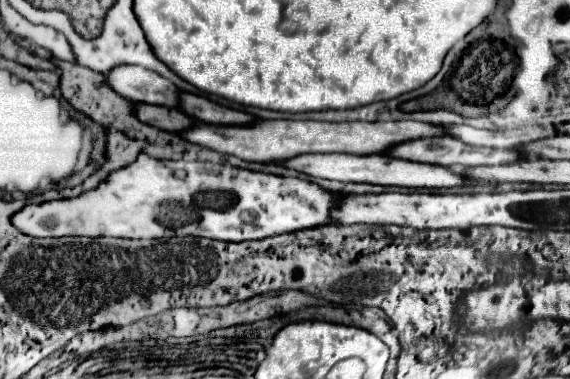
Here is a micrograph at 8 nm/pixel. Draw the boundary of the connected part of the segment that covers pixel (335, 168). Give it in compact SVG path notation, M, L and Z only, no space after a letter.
M306 154L294 156L290 160L280 162L284 168L292 168L304 172L314 178L328 178L340 182L368 182L368 184L382 184L382 186L406 186L406 188L452 188L466 184L460 174L454 174L448 168L398 160L384 154L370 154L370 156L354 156L354 154Z

